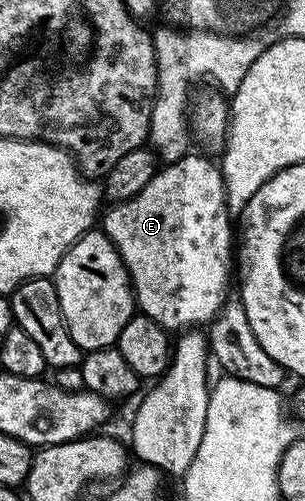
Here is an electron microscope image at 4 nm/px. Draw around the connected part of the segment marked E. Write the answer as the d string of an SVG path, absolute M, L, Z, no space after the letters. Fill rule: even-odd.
M189 152L184 158L178 162L169 165L162 165L155 177L147 184L147 188L143 188L143 192L139 192L139 196L131 196L131 200L126 202L115 202L108 207L103 214L103 222L105 218L105 226L103 232L111 240L111 244L115 244L115 248L119 252L119 256L123 260L123 264L129 273L129 282L133 285L133 296L135 306L138 311L147 316L151 316L151 320L155 320L155 324L159 324L165 330L170 332L189 332L194 328L204 327L217 317L217 313L223 308L225 299L230 297L229 290L229 273L235 270L235 230L233 234L234 219L227 208L227 200L225 199L225 181L221 175L221 167L216 161L213 162L209 158L200 158L195 152Z

